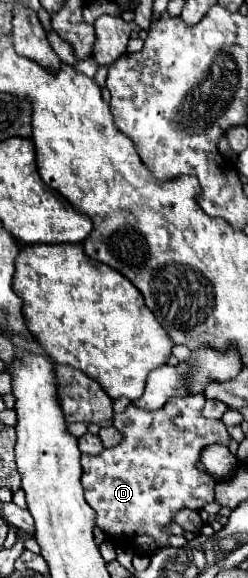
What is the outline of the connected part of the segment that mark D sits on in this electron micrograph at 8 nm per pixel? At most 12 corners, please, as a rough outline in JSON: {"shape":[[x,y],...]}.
{"shape":[[205,395],[113,415],[117,447],[81,455],[115,545],[169,547],[215,499],[201,451],[229,445]]}

